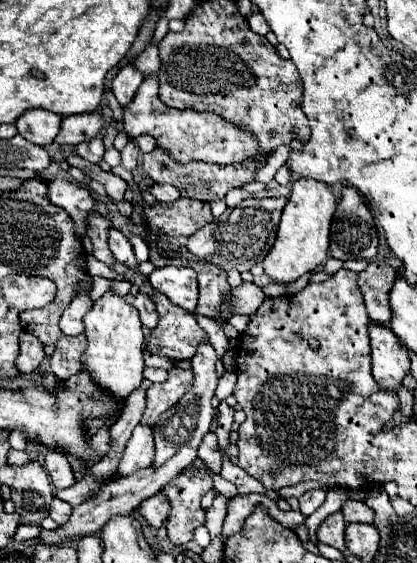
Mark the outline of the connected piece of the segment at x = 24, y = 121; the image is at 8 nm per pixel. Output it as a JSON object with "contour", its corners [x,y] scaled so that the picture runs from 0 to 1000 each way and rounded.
{"contour":[[[72,195],[43,210],[38,227],[62,249],[72,249],[91,259],[115,259],[129,252],[144,217],[149,217],[149,206],[139,206],[129,199]]]}

